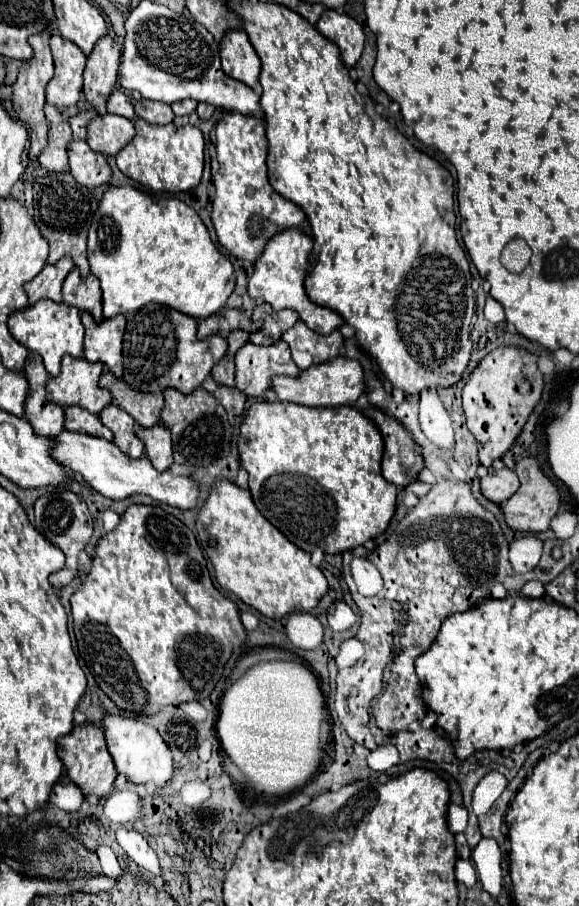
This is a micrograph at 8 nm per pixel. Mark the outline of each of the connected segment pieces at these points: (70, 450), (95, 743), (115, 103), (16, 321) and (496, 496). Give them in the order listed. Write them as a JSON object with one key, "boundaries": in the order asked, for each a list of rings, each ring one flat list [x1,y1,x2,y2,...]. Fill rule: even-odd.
{"boundaries":[[[65,430,65,434,59,434,55,440,57,446,53,450,53,458,63,462,65,468,79,472,89,482,91,488,95,488,99,494,111,500,125,500,133,494,147,494,153,500,165,502,179,510,191,510,197,506,199,484,191,476,175,476,169,470,159,472,153,468,153,464,149,464,147,456,133,460,127,454,123,454,113,442,89,434,75,434]],[[85,724,85,726,75,726,71,734,63,736,59,740,59,758,65,764,65,770,69,778,85,792,85,796,95,796,95,798,105,798,113,790,117,770,113,764,113,758,107,750,105,742,105,730,97,724]],[[113,90,111,96,109,96,109,102,107,102,107,110,111,114,119,114,119,116,125,116,125,118,135,118,135,112,133,112,133,104,129,100,127,94,123,94,121,90]],[[39,300,35,306,15,312,9,318,9,332,15,336,15,340,19,344,29,348,31,352,37,352,43,358,49,376,59,376,61,358,65,354,69,354,73,358,83,356,83,324,79,318,79,310,71,308,63,302]],[[507,466,495,470,489,468,489,474,485,478,481,478,481,492,487,500,503,504,505,500,509,500,519,488,519,478,513,470,509,470]]]}

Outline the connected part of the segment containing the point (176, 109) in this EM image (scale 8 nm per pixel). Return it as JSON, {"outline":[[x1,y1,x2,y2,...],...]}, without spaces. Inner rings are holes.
{"outline":[[181,100,181,102,173,102,171,108,173,108,173,114,175,116,185,116,185,114,195,112,197,102,193,102,193,100]]}

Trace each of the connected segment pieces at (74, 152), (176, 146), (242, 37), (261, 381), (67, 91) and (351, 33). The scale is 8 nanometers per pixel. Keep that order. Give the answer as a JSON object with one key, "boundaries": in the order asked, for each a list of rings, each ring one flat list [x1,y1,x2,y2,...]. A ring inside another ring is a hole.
{"boundaries":[[[85,140,69,144,69,170,75,180,87,188,105,186,113,176,107,158,99,152,93,152]],[[137,118,135,130,135,138,117,154,117,166,125,176,155,192,185,192,199,184,205,140,197,126,153,126]],[[243,30,227,32,221,42,223,72,247,86,255,86,261,74,261,62]],[[283,340,271,346,255,346,253,342,247,342,237,350,235,364,235,386,243,394,255,398,265,396,267,390,273,388,275,376,297,378,301,374,299,366,291,358,289,346]],[[59,34,51,36,51,52,55,62,55,76,47,84,47,104,57,110,67,110,81,98,83,70,87,56,69,40]],[[327,8,321,14,317,28,319,28,319,32,323,32,323,36,337,42,345,66,347,68,355,66,355,62,361,58,361,52,365,46,365,32,363,32,361,24,355,18,351,18,349,14,341,14,333,8]]]}

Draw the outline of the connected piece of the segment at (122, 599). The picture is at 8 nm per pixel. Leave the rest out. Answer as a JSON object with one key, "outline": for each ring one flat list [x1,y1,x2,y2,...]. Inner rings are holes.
{"outline":[[129,506,125,510,125,514,121,516,119,526,113,532,107,532,99,544,97,544,97,552,93,556,93,564,91,564,91,572,87,574,87,582,71,596,71,610,73,610,73,632,77,638,77,650,85,662,85,666,91,670,91,674,95,676,97,686,125,712,133,714,133,716,149,716,149,714,157,714,161,712,161,708,173,704,179,706,183,702,191,702,191,700,205,700,209,698,209,694,213,692,215,684,219,682,219,678,223,676,223,668,227,664,227,660,233,654,233,648,241,646,247,640,247,632,241,624,239,618,239,608,235,606,233,600,229,600,227,596,223,596,209,574,207,568,207,560,195,540,195,534,181,522,177,520,173,514,163,512,161,508,155,506]]}

